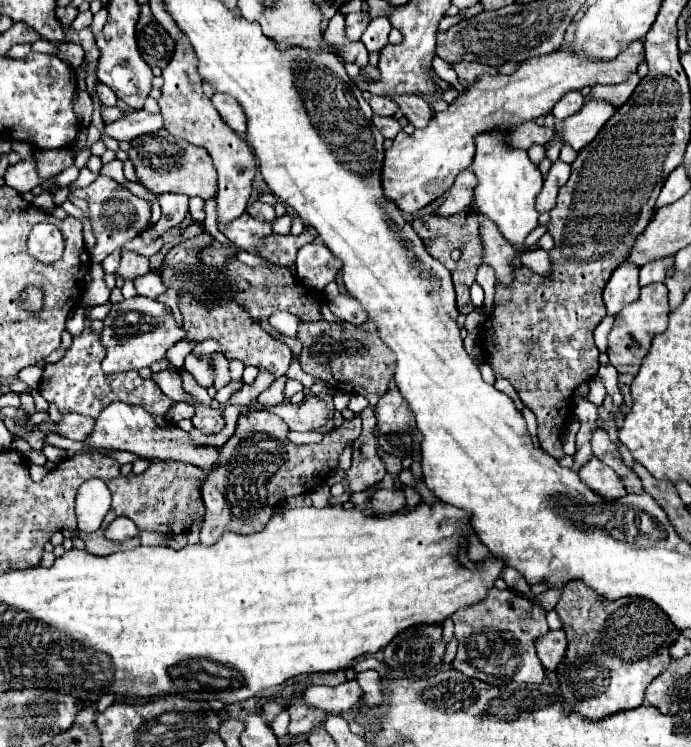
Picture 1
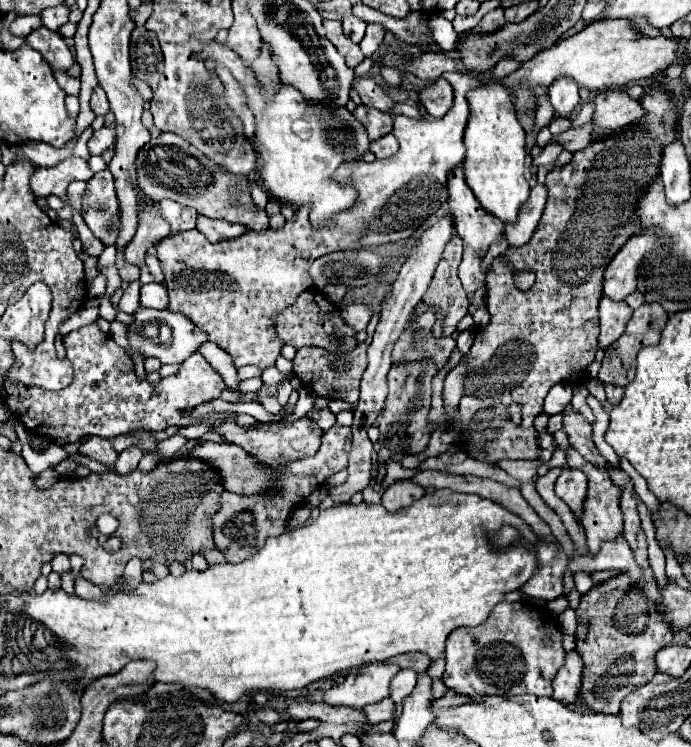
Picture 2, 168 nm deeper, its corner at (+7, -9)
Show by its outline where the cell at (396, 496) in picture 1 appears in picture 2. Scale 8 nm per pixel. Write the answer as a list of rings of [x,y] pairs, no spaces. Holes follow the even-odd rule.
[[[397,480],[383,492],[383,506],[387,510],[397,510],[401,506],[409,506],[425,494],[425,488],[419,484],[411,484],[411,480]]]

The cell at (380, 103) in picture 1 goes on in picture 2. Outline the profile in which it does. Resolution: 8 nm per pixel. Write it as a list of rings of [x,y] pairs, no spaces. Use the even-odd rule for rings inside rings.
[[[373,108],[367,110],[367,122],[363,122],[363,124],[365,124],[369,140],[377,140],[377,138],[381,138],[381,136],[385,136],[393,130],[391,116],[385,114],[385,112],[373,110]]]

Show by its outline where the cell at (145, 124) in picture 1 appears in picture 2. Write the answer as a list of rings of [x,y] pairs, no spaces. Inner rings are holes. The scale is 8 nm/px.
[[[101,128],[101,130],[95,130],[91,140],[87,142],[87,150],[89,154],[103,154],[111,144],[115,144],[115,130],[111,128]]]

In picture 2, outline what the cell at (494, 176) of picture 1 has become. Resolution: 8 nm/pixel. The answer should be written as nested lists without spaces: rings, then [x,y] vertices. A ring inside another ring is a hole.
[[[481,76],[481,88],[473,88],[465,94],[469,100],[469,128],[465,128],[465,178],[483,208],[499,220],[515,222],[519,206],[529,198],[529,182],[525,180],[525,130],[519,124],[513,104],[509,104],[509,92],[501,88],[499,80]]]

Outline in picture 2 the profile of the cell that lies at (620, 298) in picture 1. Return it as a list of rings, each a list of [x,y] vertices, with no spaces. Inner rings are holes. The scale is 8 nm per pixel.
[[[603,298],[599,304],[599,316],[601,316],[601,334],[599,334],[599,346],[601,350],[609,348],[621,332],[625,332],[625,324],[633,310],[625,302],[613,302]]]

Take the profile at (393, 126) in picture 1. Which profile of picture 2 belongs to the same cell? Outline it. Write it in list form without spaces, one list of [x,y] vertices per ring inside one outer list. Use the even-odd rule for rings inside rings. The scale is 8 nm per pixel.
[[[387,134],[387,136],[383,136],[383,138],[375,140],[375,142],[371,142],[371,148],[369,148],[369,150],[375,154],[377,160],[381,160],[381,158],[393,156],[393,154],[397,152],[397,148],[399,148],[397,138],[395,138],[393,134]]]

